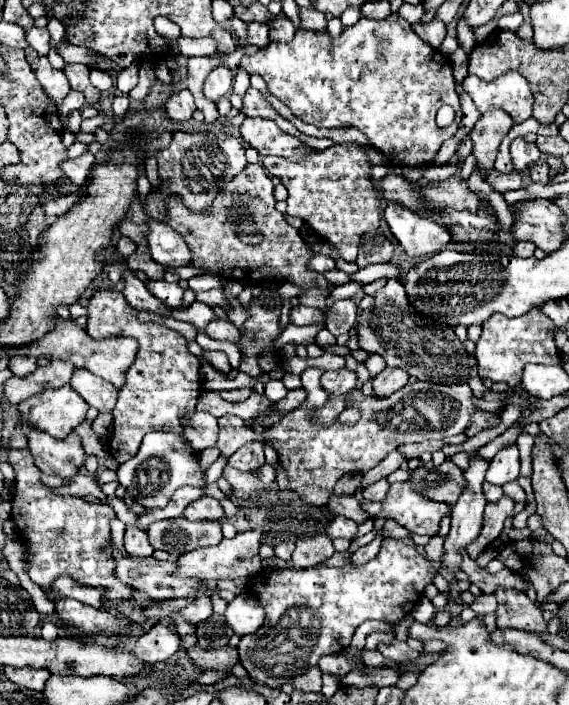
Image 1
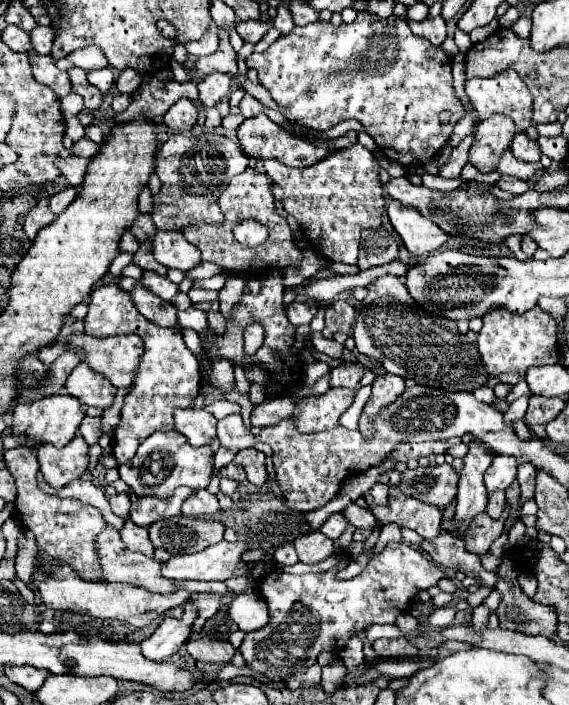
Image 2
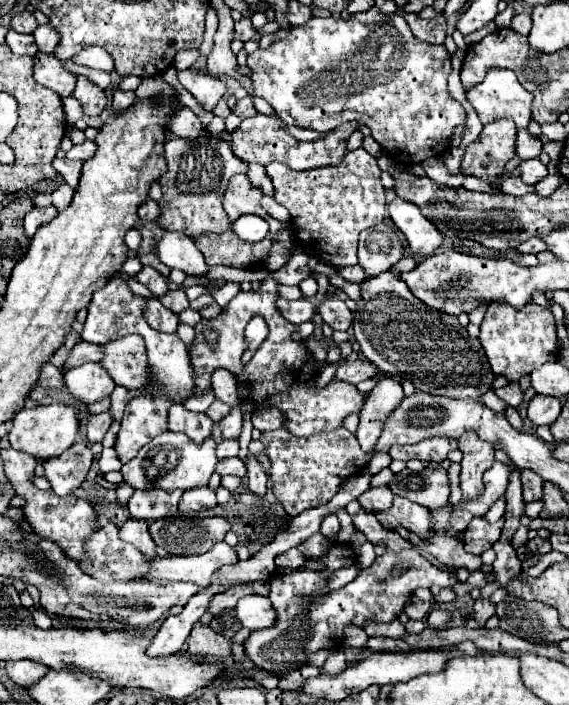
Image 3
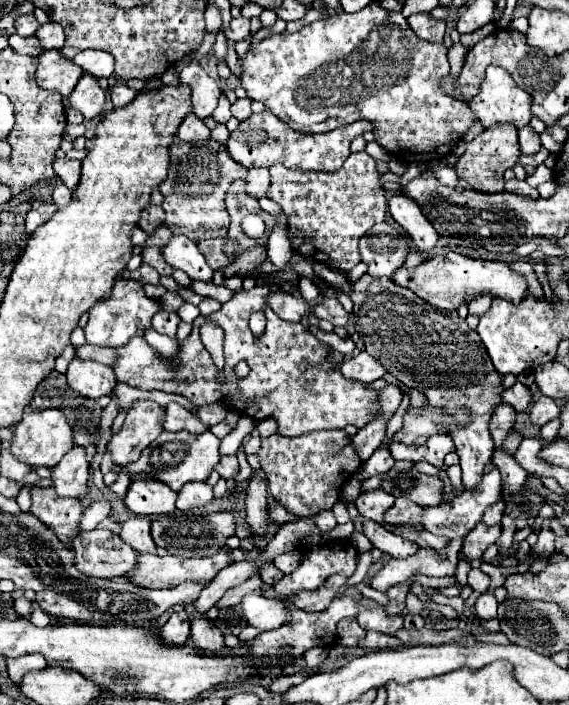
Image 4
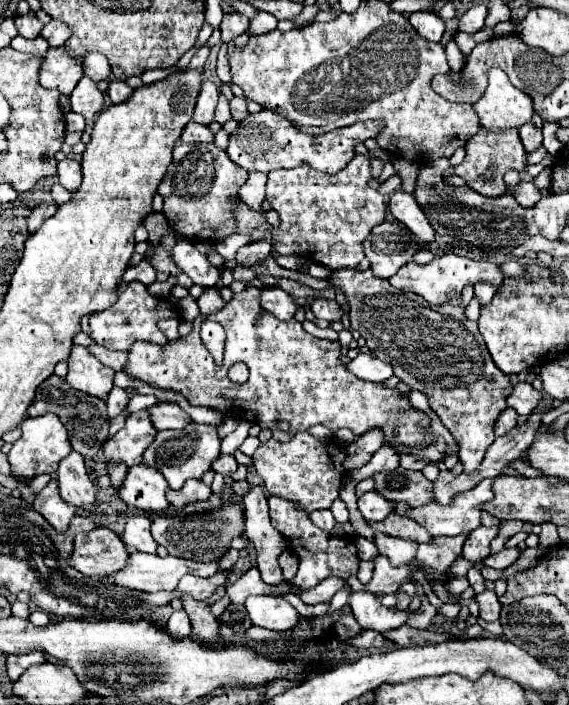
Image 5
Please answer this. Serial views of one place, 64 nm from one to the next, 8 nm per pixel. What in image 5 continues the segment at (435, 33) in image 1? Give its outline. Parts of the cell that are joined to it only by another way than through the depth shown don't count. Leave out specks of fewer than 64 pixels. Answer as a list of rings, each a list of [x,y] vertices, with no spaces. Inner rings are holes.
[[[412,12],[408,20],[422,38],[430,42],[440,42],[444,34],[444,20],[438,18],[434,12]]]

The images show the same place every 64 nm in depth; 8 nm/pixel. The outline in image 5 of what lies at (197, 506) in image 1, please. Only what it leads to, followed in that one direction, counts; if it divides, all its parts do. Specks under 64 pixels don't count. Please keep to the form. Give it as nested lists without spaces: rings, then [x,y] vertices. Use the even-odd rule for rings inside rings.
[[[188,480],[180,490],[168,490],[168,500],[176,508],[184,508],[194,502],[204,502],[212,494],[210,486],[206,486],[202,480]]]

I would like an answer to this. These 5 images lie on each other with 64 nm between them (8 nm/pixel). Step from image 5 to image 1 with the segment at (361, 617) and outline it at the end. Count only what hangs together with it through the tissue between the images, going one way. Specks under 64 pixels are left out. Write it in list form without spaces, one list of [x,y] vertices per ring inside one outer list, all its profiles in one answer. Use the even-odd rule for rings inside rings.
[[[372,632],[368,638],[366,638],[366,650],[376,650],[378,644],[390,644],[394,640],[394,634],[392,632]]]

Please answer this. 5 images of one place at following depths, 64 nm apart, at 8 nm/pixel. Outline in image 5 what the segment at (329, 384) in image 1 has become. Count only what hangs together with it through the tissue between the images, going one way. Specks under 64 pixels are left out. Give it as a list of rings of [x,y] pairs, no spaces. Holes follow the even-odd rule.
[[[360,352],[346,364],[348,372],[368,382],[384,382],[392,376],[392,368],[368,352]]]

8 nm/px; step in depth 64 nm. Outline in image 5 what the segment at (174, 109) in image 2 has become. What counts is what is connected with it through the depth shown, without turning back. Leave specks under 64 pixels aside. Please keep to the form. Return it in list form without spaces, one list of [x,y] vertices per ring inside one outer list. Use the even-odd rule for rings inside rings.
[[[190,120],[184,130],[182,130],[182,136],[180,136],[182,142],[212,142],[214,140],[214,134],[208,126],[202,126],[202,124],[196,124],[194,120]]]

